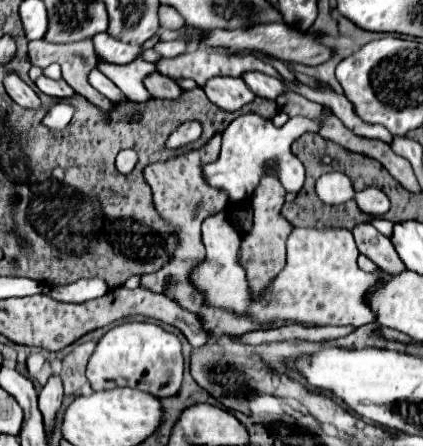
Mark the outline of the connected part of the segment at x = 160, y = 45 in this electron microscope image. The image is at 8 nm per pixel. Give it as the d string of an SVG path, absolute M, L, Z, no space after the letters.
M160 40L160 42L156 42L156 46L154 46L154 50L156 50L160 56L166 56L166 58L170 58L170 56L178 56L178 54L183 54L186 49L187 45L182 41L164 42Z

